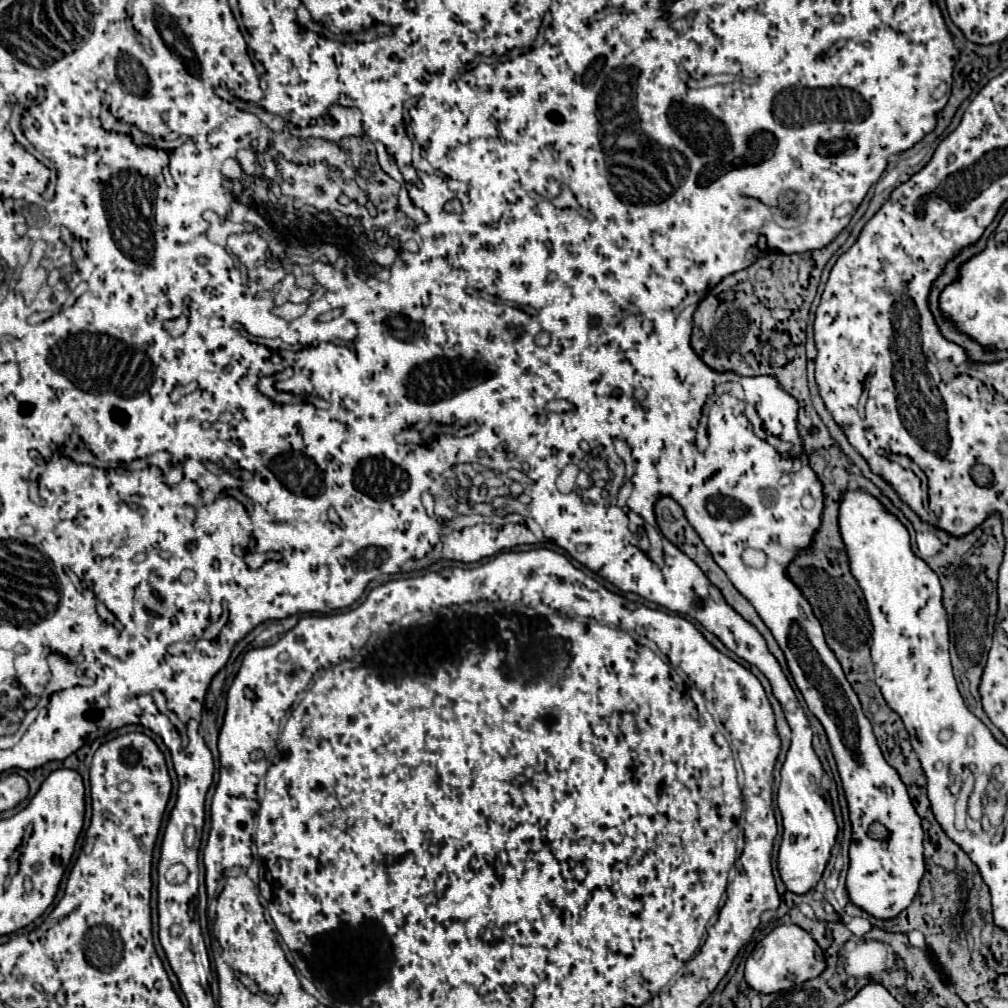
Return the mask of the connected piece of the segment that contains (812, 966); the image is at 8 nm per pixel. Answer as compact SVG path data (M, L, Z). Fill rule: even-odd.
M783 924L771 930L749 954L745 962L745 980L755 992L771 994L819 976L825 970L825 966L827 964L825 964L823 950L811 938L811 934L807 934L803 928L795 924Z

